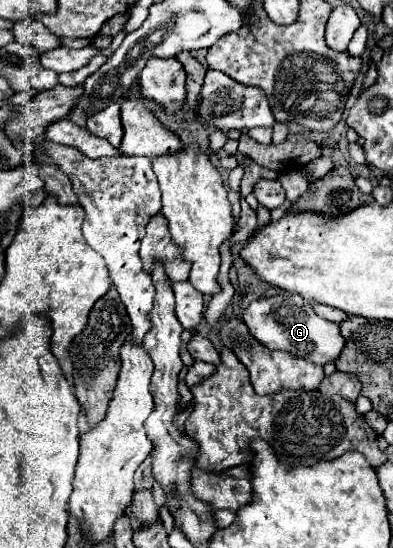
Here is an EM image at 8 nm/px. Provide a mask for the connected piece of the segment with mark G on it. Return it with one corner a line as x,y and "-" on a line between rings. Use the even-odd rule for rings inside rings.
276,295
268,299
256,299
246,307
242,319
248,325
250,333
268,349
282,349
318,365
336,361
344,347
340,327
332,321
318,317
312,309
312,303
300,299
300,295

